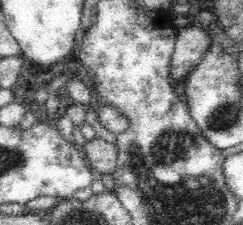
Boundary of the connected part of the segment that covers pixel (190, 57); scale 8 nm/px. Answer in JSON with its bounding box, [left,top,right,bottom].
[170,24,209,80]

